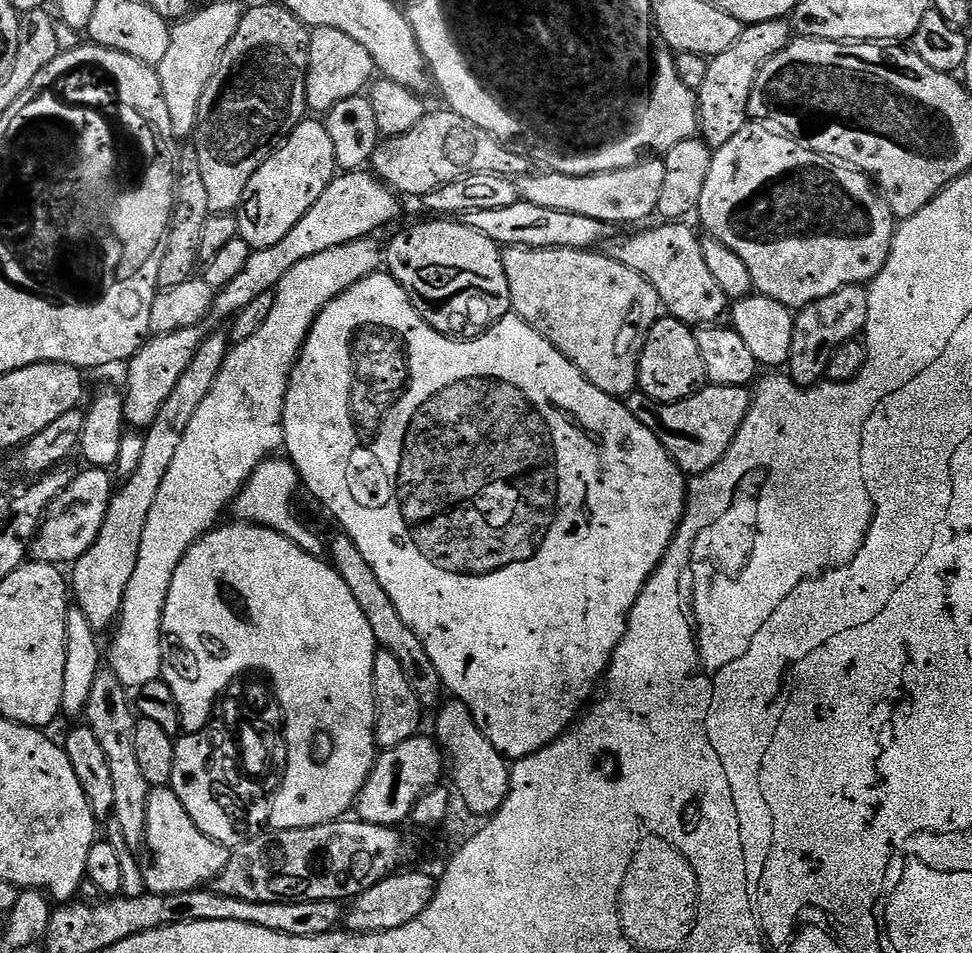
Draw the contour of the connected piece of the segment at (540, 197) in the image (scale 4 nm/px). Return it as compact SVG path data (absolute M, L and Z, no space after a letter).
M657 158L643 160L638 166L630 166L626 170L593 176L571 176L544 170L539 174L519 177L516 189L521 200L534 202L534 206L546 206L546 210L562 210L566 214L582 214L582 218L594 218L605 226L612 226L636 224L647 216L655 217L658 198L662 198L664 179L666 166L663 159Z

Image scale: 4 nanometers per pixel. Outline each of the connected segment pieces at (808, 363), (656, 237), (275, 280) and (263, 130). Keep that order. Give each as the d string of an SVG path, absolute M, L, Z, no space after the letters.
M851 284L834 294L826 294L826 298L818 298L818 302L810 302L795 317L794 342L790 342L786 372L800 388L811 388L825 379L835 352L863 333L868 321L868 289Z
M660 222L657 228L648 228L645 232L636 232L625 240L616 240L609 248L606 248L607 255L612 259L622 262L622 266L630 266L642 278L654 286L660 295L660 303L666 309L667 315L673 316L675 320L689 326L712 326L725 319L730 308L730 301L726 294L722 294L722 286L718 286L717 280L710 275L710 269L706 266L706 258L702 258L701 237L696 236L692 228L687 228L684 222Z
M371 171L337 175L330 186L326 186L322 198L318 198L318 202L314 202L314 206L306 210L298 226L294 226L294 230L290 230L290 234L286 234L282 242L269 248L255 249L250 254L246 267L230 282L230 286L219 289L213 295L212 309L208 311L206 323L197 324L195 328L179 328L174 334L153 335L132 355L132 359L126 364L128 392L124 396L125 421L133 429L148 429L158 418L158 412L162 410L170 394L174 394L178 378L182 378L190 362L194 362L194 356L198 354L200 344L210 335L210 329L216 330L227 325L239 312L246 310L246 306L250 306L254 298L275 290L282 278L286 278L288 271L302 262L302 258L314 258L314 254L322 254L322 250L334 250L334 246L342 246L346 242L362 240L376 234L379 228L386 227L399 214L400 203L401 197Z
M279 3L260 4L257 8L248 8L245 11L242 22L238 26L238 34L234 34L234 38L230 38L230 46L226 46L226 50L220 59L218 70L214 74L214 78L210 78L210 82L206 86L206 90L200 99L198 106L198 118L196 119L196 130L194 133L194 147L196 157L198 158L198 166L202 170L202 182L206 186L206 194L210 198L210 213L212 214L232 214L237 211L244 197L246 186L250 182L250 178L254 178L254 170L258 170L258 166L262 166L262 162L270 159L283 144L290 138L290 134L294 134L294 130L309 115L308 95L306 94L306 78L308 77L308 37L310 29L300 19L293 14L287 12L280 7Z

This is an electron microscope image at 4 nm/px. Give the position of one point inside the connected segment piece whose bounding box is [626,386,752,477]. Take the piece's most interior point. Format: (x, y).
(697, 432)

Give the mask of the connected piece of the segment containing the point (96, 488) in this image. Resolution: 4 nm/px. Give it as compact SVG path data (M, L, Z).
M88 466L83 470L85 472L77 471L73 475L70 486L66 486L66 490L62 490L62 494L58 494L46 510L44 520L36 532L36 537L32 540L30 549L31 559L35 563L71 566L76 563L78 558L82 558L82 554L86 554L86 550L90 550L90 546L94 546L94 538L98 538L98 530L102 530L102 522L106 522L106 510L110 506L114 491L114 483L112 484L114 476L107 468Z

